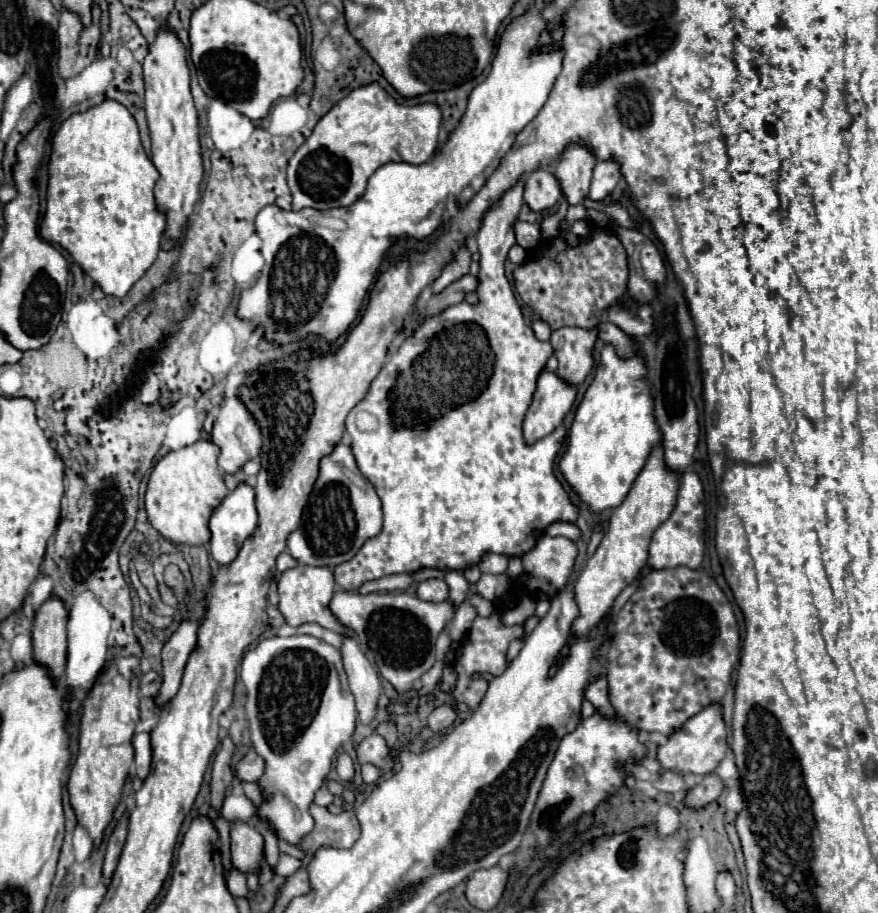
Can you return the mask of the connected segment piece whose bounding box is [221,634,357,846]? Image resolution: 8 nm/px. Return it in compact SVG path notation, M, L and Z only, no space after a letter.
M297 634L287 638L281 636L265 638L243 656L241 680L247 688L245 712L249 718L251 742L257 754L261 754L267 764L267 770L259 780L259 784L265 790L265 798L269 800L263 800L263 804L255 810L253 802L243 794L237 798L225 798L221 806L221 816L227 822L233 820L247 822L253 814L259 814L261 820L277 834L277 838L297 846L299 840L307 836L315 826L309 814L309 804L313 802L313 794L323 786L323 780L331 770L331 762L337 748L351 738L357 722L355 700L351 698L351 690L347 686L341 652L331 644L307 634Z

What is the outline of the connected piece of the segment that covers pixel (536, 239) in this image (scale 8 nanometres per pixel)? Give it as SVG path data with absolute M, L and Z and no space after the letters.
M517 220L514 226L516 241L521 244L525 250L531 250L539 244L541 240L541 232L535 224L520 223Z

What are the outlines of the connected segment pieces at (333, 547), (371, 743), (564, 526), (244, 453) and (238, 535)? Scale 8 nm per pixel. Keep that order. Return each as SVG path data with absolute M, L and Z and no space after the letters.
M339 444L333 454L319 464L319 478L309 496L303 520L295 532L289 534L289 554L299 564L335 568L351 560L357 550L381 532L381 502L373 484L359 472L353 452L347 444Z
M379 734L367 736L359 746L357 746L357 762L359 764L373 764L383 770L383 774L389 774L393 770L393 758L389 754L385 738Z
M553 522L547 528L545 534L547 536L563 536L563 538L569 538L573 542L577 542L581 538L581 530L575 524L571 524L571 522Z
M227 398L221 404L211 430L211 442L221 448L217 462L229 474L237 472L247 460L259 456L259 446L263 444L259 426L251 422L251 414L247 414L239 398Z
M241 482L223 502L221 506L213 512L211 522L209 522L209 530L211 530L211 554L219 564L229 564L235 560L239 548L243 546L243 542L255 532L257 528L257 508L255 508L255 490L253 486Z

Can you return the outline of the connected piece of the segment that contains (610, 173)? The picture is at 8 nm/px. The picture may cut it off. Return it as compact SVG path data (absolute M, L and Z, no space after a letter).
M613 160L609 162L597 162L593 168L593 180L591 180L591 190L589 190L589 198L591 200L605 200L605 196L609 196L617 182L619 182L621 174L619 174L619 164L615 164Z

